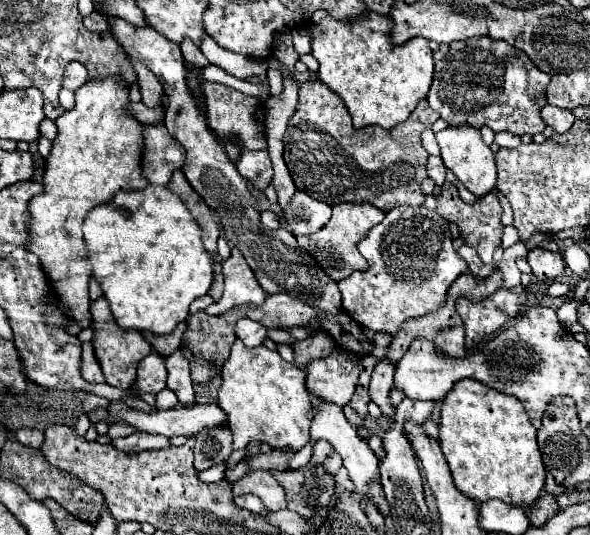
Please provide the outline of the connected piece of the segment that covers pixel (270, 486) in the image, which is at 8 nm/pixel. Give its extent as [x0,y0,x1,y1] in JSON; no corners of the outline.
[233,471,287,511]

